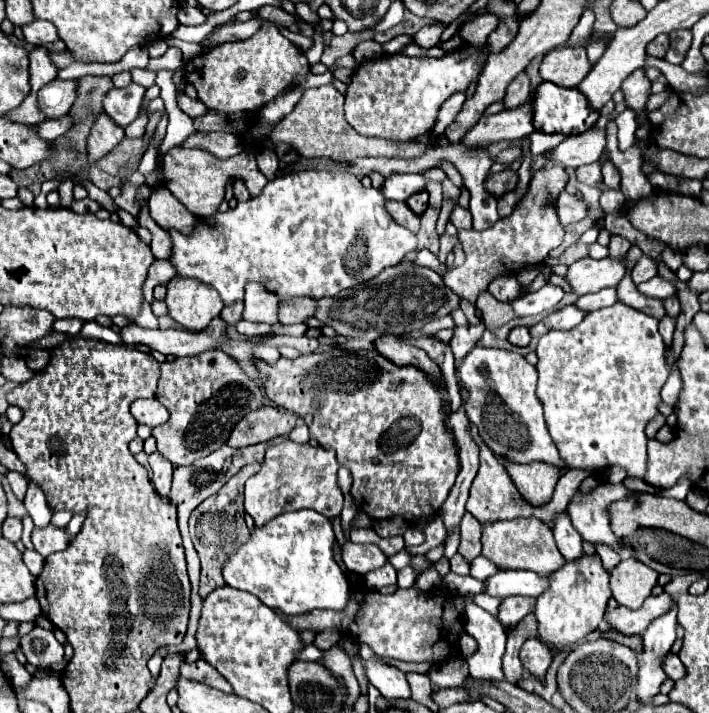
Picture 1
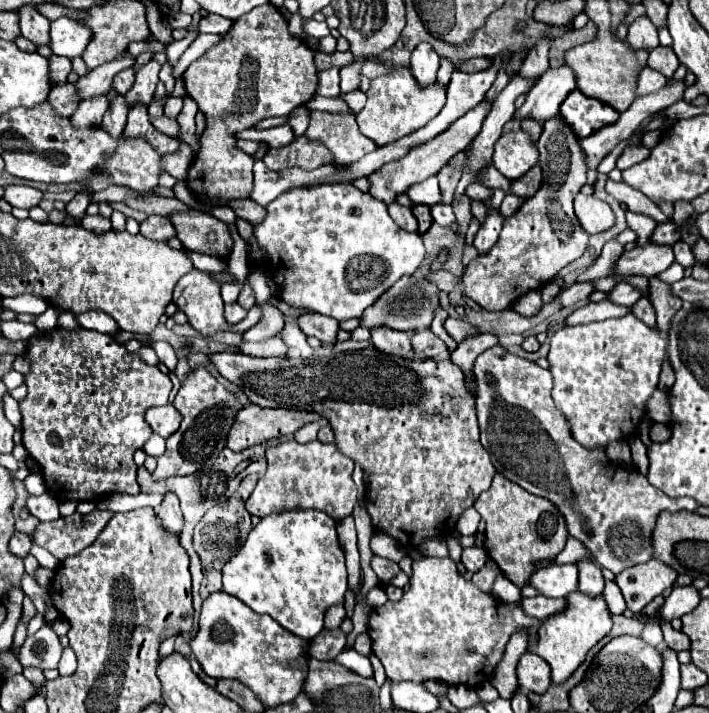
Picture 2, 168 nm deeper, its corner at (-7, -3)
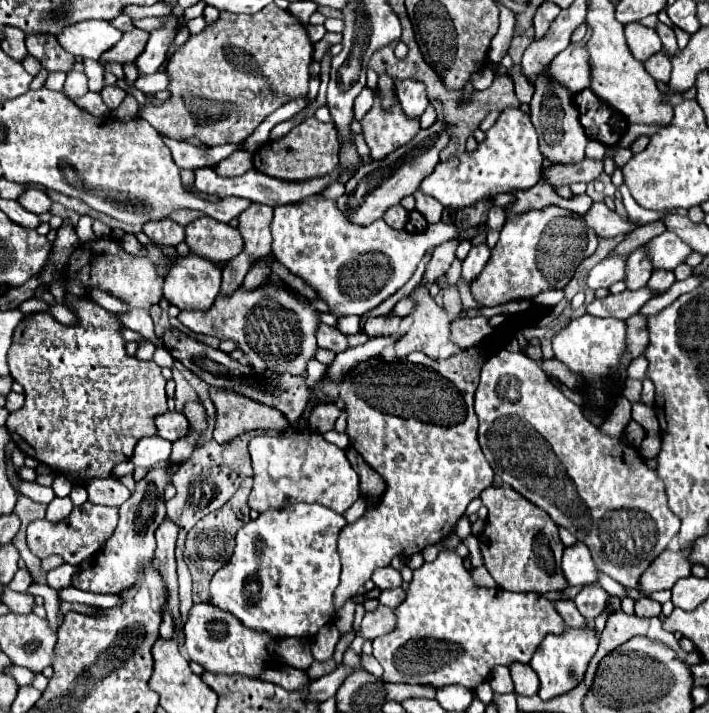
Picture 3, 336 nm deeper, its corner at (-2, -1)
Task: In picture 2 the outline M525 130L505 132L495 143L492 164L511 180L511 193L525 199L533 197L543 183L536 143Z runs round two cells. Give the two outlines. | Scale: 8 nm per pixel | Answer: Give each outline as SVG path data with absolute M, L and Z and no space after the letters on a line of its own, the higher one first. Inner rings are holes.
M525 130L505 132L495 143L492 164L508 180L522 178L530 168L538 165L536 143Z
M539 165L530 168L522 178L511 182L511 193L525 199L533 197L543 183L542 168Z

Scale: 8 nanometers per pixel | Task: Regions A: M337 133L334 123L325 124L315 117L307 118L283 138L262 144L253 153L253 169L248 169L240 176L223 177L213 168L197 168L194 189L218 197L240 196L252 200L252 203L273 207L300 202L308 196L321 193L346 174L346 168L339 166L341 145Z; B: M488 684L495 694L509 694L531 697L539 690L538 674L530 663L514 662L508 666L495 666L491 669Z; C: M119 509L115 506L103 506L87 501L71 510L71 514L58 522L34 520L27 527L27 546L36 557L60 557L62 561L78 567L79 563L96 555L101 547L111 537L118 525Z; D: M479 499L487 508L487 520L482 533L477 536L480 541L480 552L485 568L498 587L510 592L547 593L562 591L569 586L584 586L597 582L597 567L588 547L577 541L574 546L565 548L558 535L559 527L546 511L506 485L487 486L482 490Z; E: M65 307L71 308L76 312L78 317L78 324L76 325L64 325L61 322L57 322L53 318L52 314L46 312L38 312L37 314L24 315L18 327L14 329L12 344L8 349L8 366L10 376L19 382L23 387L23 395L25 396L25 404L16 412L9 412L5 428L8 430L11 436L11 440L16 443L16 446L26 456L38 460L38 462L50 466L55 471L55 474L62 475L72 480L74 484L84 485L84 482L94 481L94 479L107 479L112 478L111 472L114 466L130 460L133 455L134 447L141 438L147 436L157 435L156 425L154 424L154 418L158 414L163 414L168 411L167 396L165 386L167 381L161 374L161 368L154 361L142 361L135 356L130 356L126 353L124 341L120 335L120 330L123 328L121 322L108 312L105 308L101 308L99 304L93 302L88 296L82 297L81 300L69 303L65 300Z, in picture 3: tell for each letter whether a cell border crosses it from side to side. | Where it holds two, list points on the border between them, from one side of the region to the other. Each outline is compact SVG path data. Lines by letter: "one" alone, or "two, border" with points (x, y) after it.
A: two, border (338, 165), (320, 176), (307, 177), (300, 180), (283, 180), (258, 169), (253, 169)
B: two, border (507, 666), (512, 680), (515, 693)
C: one
D: two, border (565, 548), (562, 552), (559, 568), (568, 586)
E: one

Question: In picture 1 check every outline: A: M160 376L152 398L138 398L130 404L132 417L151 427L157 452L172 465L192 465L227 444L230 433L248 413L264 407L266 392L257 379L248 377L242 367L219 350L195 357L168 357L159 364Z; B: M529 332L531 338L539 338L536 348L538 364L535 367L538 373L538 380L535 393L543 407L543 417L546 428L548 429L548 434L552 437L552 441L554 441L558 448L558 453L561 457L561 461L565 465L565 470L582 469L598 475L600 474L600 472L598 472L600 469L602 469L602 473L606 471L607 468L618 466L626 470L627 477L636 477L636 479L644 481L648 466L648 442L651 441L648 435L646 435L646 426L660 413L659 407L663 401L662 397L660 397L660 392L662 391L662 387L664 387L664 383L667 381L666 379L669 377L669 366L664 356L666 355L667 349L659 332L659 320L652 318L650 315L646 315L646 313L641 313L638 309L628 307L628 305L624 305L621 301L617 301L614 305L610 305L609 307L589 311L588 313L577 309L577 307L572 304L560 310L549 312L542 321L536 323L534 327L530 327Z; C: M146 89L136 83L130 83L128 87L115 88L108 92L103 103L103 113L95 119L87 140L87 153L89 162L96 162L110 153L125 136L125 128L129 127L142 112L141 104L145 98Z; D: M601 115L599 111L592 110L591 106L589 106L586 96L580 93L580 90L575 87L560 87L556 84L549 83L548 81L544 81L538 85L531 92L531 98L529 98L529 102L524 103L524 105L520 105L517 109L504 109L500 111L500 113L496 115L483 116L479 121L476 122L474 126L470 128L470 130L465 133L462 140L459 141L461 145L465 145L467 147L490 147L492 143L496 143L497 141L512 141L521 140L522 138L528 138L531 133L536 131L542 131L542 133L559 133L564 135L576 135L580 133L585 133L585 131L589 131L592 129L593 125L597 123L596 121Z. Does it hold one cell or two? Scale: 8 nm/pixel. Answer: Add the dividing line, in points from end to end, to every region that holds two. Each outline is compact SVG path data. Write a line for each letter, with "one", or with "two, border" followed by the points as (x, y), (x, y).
A: two, border (155, 396), (168, 411), (169, 416), (164, 422), (152, 428)
B: two, border (586, 313), (581, 321), (571, 328), (552, 329), (539, 338)
C: two, border (103, 113), (114, 121), (124, 129)
D: two, border (529, 102), (531, 123), (535, 129)

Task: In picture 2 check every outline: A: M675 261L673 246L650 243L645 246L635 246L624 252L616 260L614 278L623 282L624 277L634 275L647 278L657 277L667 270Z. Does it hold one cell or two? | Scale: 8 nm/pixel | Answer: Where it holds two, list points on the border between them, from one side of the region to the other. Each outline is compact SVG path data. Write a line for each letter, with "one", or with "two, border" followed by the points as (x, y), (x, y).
A: one

